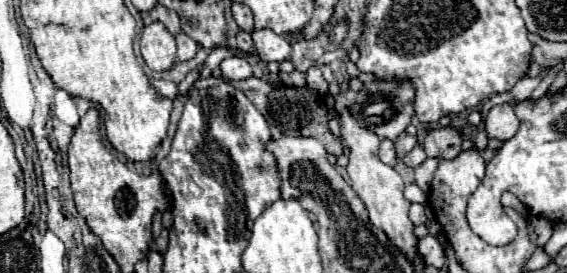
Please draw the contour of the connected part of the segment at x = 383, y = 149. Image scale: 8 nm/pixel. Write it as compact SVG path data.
M382 140L380 144L380 160L388 166L394 166L396 164L396 152L394 152L394 142L392 140Z

